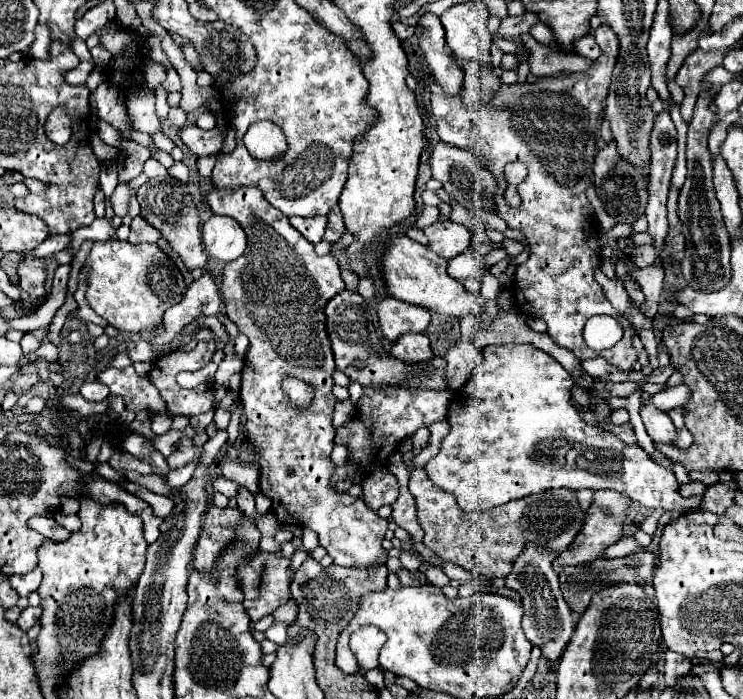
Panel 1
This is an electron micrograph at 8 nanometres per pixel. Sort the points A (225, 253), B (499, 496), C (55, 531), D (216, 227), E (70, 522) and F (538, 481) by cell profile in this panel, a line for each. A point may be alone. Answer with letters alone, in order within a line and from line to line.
A D
B F
C
E

